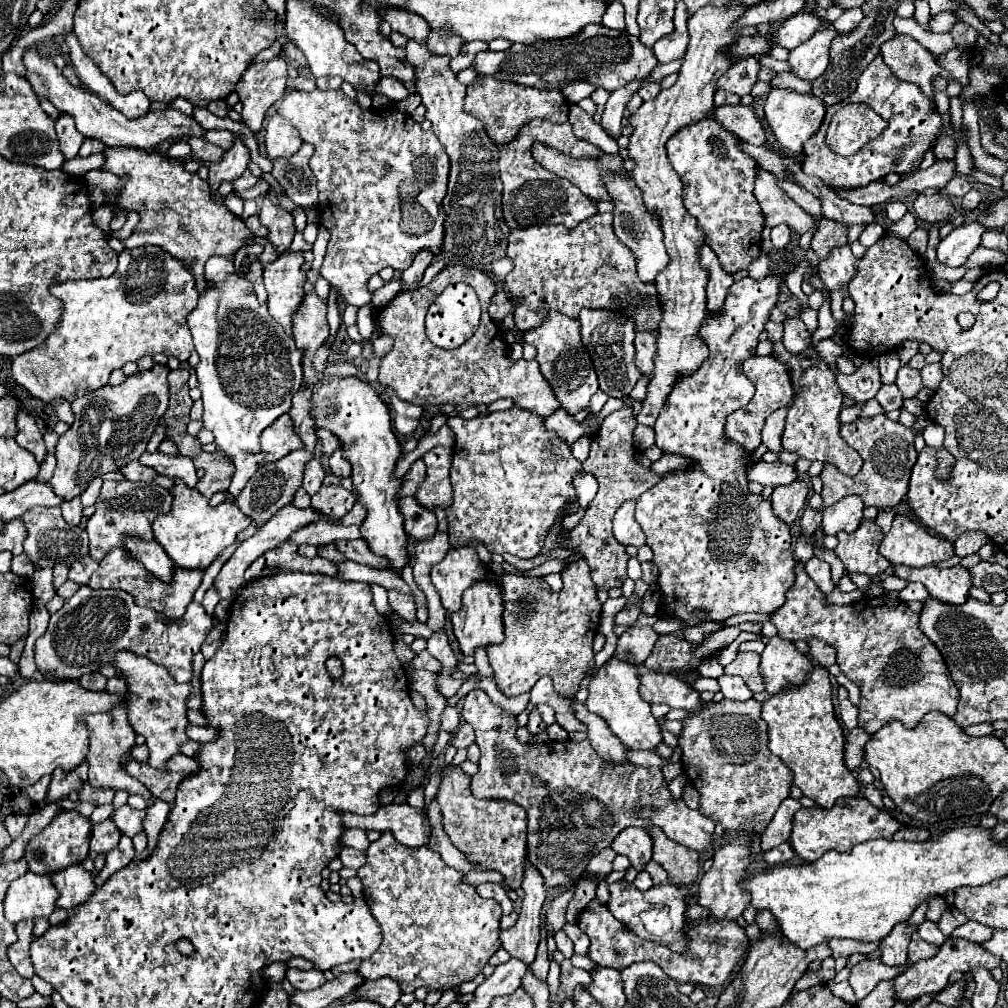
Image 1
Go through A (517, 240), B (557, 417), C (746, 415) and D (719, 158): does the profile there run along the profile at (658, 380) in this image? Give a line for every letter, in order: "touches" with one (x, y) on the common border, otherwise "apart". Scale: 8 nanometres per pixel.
A: touches (659, 305)
B: apart
C: apart
D: touches (681, 181)

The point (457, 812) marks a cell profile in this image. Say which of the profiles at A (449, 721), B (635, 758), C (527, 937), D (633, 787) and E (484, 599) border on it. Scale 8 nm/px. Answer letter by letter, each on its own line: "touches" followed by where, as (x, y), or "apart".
A: apart
B: apart
C: touches (523, 873)
D: touches (509, 802)
E: apart

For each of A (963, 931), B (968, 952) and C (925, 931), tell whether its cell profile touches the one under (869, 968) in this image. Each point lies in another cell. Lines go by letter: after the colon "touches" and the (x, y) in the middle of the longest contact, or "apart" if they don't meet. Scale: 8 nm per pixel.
A: apart
B: touches (901, 972)
C: apart

